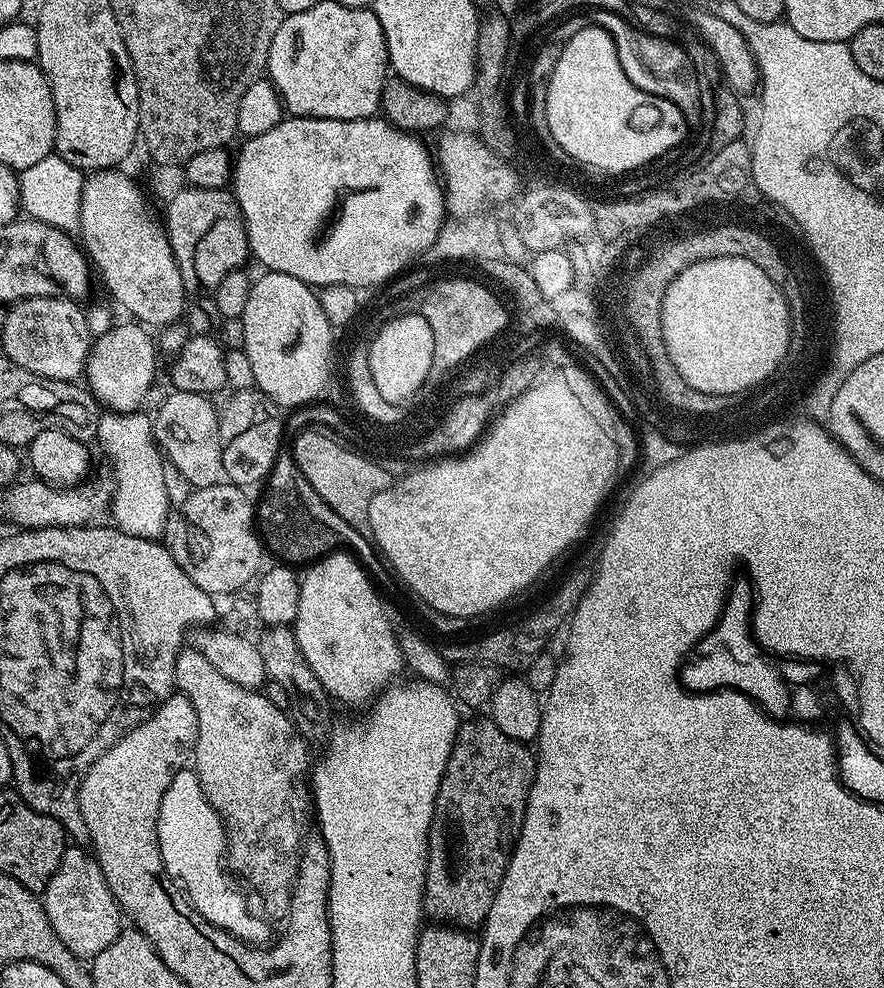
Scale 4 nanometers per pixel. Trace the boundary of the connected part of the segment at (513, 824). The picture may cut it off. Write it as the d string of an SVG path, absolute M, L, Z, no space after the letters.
M492 718L486 720L465 719L456 732L456 741L450 750L450 758L446 762L446 770L442 782L438 786L436 795L436 809L432 825L428 828L428 865L426 866L426 882L424 883L424 912L432 915L431 919L436 922L443 922L449 926L455 926L465 930L476 930L484 923L484 919L490 914L490 906L494 906L494 894L498 894L498 886L508 869L508 863L512 857L512 848L516 844L516 835L526 814L526 802L530 794L532 779L536 773L536 757L531 747L514 738L507 737L495 724Z

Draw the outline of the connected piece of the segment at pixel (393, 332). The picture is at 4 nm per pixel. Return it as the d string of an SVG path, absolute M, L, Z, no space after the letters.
M413 314L396 317L388 324L382 325L375 333L376 337L368 344L370 371L374 378L374 383L378 386L378 391L386 398L387 402L396 405L403 405L411 401L426 382L427 375L432 372L434 362L434 333L430 331L430 322L426 322L423 314Z

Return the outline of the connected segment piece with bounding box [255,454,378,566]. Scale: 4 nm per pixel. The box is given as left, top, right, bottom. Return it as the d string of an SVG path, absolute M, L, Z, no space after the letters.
M290 454L277 456L274 466L263 481L264 493L255 505L256 526L263 547L276 555L277 561L289 566L307 566L337 550L347 550L365 566L378 560L378 552L368 536L358 534L343 518L338 518L322 498L318 498L314 486L306 482L302 470Z

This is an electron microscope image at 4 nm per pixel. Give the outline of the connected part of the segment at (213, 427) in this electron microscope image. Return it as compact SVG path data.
M169 391L169 396L160 404L160 409L154 412L152 421L152 436L167 463L178 468L184 479L188 479L193 489L214 486L225 479L222 466L222 442L220 441L220 414L218 409L208 401L203 392Z

